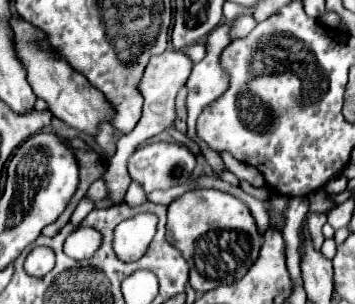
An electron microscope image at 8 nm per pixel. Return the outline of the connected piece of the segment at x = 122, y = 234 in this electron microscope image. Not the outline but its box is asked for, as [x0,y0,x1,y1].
[113,213,157,262]

